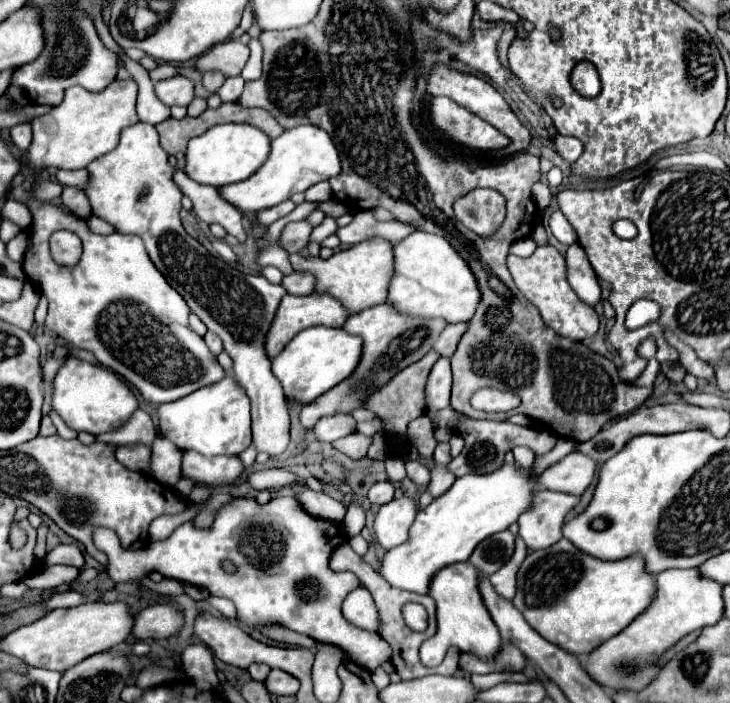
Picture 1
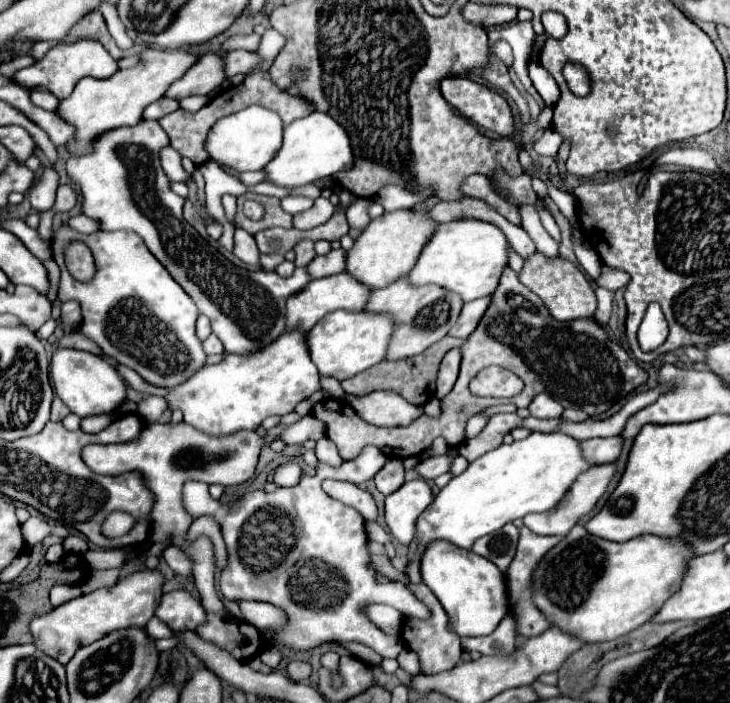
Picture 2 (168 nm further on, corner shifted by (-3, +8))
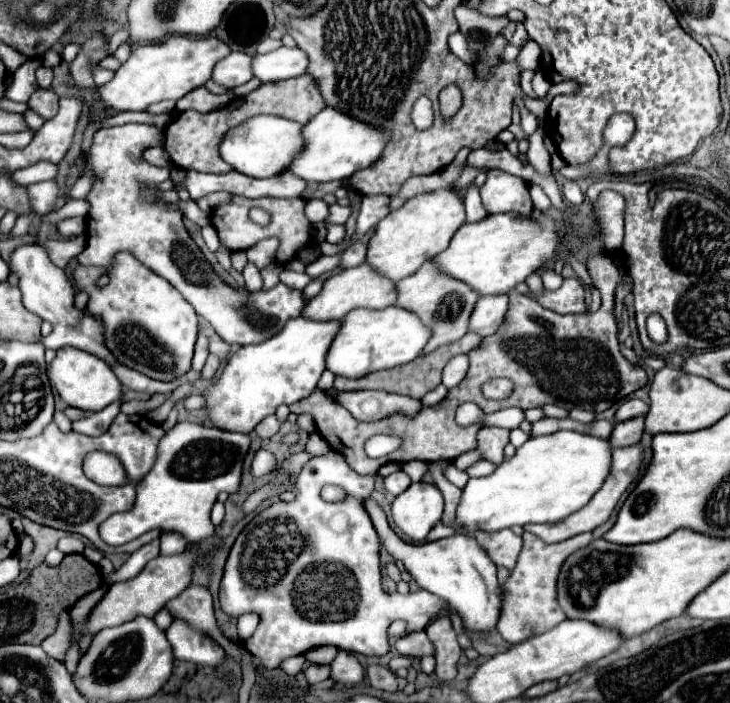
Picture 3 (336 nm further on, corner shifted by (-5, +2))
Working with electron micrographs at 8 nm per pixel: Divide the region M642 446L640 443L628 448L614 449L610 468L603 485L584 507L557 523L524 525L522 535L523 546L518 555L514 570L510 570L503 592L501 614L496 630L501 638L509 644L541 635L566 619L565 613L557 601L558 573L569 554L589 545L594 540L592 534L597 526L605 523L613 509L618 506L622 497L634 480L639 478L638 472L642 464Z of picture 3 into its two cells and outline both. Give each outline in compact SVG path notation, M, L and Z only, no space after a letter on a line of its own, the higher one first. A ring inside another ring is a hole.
M640 443L628 448L614 449L612 451L612 458L610 462L610 468L603 485L595 492L595 495L586 503L584 507L578 509L576 513L572 513L569 517L557 521L557 523L545 523L545 524L527 524L524 525L524 531L534 533L537 537L545 541L546 544L557 543L566 541L567 539L586 532L593 532L597 526L605 523L613 509L618 506L619 499L622 497L634 480L639 478L638 472L642 464L642 446Z
M525 531L522 535L523 546L518 555L514 570L510 570L503 592L501 614L496 630L509 644L541 635L566 619L565 613L557 601L558 573L569 554L589 545L594 540L592 532L575 535L566 541L546 544L534 533Z

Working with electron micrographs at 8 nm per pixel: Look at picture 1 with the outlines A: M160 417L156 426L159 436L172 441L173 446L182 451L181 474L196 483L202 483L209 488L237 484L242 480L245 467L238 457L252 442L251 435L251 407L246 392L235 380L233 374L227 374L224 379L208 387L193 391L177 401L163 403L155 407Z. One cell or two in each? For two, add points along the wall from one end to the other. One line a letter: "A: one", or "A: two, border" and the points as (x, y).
A: two, border (183, 452), (185, 450), (195, 450), (206, 456), (237, 456)

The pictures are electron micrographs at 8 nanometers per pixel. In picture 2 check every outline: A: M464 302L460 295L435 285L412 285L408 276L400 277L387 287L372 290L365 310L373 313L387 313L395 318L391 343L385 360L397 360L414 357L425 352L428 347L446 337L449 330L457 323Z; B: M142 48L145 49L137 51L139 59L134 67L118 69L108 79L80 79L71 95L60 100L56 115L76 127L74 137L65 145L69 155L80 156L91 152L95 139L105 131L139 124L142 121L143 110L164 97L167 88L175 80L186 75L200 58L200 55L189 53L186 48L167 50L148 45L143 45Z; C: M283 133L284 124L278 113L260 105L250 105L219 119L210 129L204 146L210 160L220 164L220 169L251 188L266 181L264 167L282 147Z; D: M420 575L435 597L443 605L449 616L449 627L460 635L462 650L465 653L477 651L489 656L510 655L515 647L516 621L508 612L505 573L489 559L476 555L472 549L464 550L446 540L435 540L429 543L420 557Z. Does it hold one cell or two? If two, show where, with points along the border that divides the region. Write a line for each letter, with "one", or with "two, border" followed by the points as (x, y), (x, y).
A: one
B: one
C: two, border (220, 164), (230, 166), (236, 171), (263, 170)
D: two, border (508, 615), (489, 634), (460, 637)

